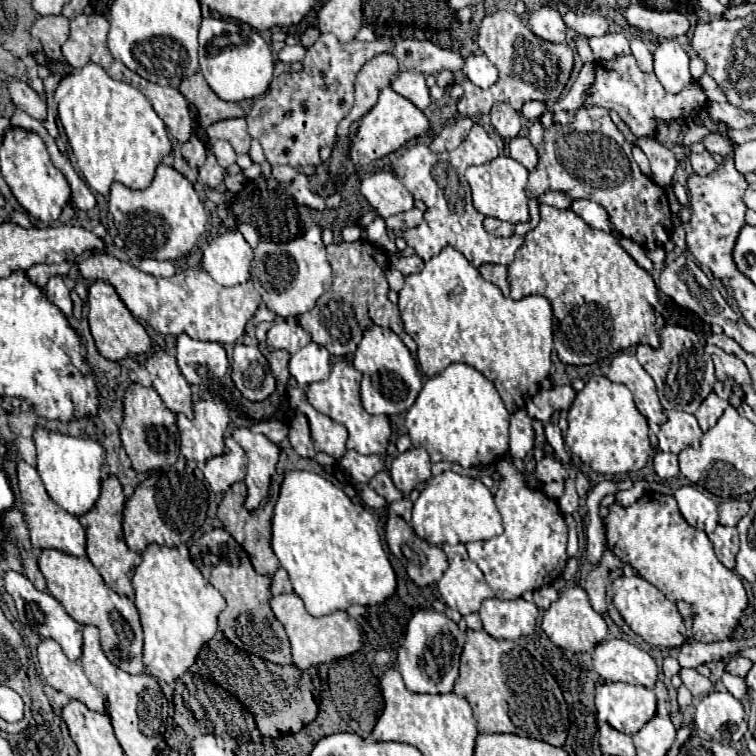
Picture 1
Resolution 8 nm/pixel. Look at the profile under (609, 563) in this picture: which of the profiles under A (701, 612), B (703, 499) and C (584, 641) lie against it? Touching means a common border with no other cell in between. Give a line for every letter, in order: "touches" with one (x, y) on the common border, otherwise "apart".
A: touches (615, 555)
B: apart
C: touches (590, 601)

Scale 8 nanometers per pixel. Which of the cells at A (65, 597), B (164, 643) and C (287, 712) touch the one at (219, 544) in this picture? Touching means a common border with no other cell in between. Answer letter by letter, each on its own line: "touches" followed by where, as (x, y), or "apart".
A: apart
B: touches (214, 588)
C: touches (251, 652)

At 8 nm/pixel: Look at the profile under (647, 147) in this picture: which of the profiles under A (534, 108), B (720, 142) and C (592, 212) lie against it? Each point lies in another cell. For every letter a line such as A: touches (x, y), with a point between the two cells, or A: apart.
A: apart
B: apart
C: apart

